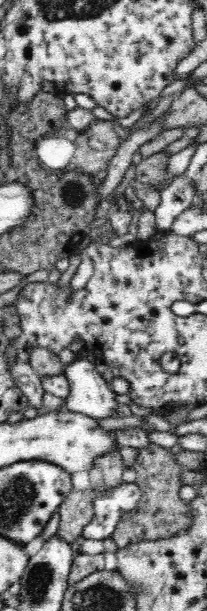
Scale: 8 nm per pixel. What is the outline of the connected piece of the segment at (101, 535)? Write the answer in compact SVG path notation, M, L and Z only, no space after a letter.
M123 483L111 492L95 492L94 515L85 525L82 535L91 540L105 540L112 536L125 514L135 510L142 492L136 483Z

